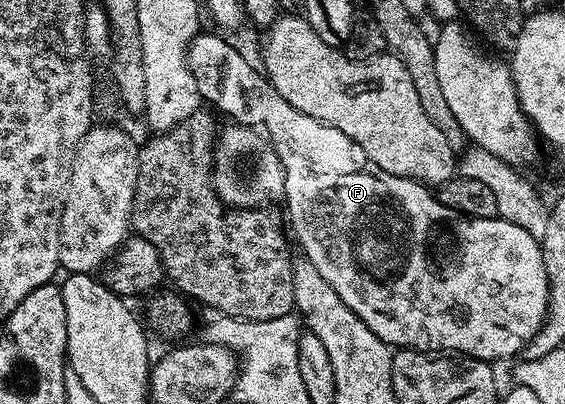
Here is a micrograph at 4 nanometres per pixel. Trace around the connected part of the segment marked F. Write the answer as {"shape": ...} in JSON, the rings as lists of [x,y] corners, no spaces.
{"shape":[[[200,33],[196,35],[195,38],[189,43],[188,58],[190,71],[195,77],[195,82],[198,86],[199,93],[201,94],[202,100],[204,100],[206,104],[210,103],[210,105],[208,104],[210,108],[218,107],[223,114],[230,115],[228,118],[232,120],[232,122],[242,125],[260,125],[263,128],[264,134],[267,136],[269,142],[273,144],[275,153],[283,165],[283,173],[285,174],[285,197],[283,200],[283,206],[289,210],[289,223],[291,226],[293,226],[294,235],[292,235],[292,238],[295,240],[295,243],[295,238],[297,238],[297,243],[299,246],[301,246],[300,254],[304,256],[304,258],[309,259],[311,261],[311,265],[315,265],[315,269],[319,269],[319,274],[323,276],[323,281],[327,281],[327,285],[331,285],[331,289],[335,289],[335,293],[339,293],[339,297],[343,297],[345,304],[348,305],[350,309],[353,310],[353,312],[355,312],[356,315],[359,316],[360,319],[365,322],[365,324],[367,324],[372,331],[375,332],[375,334],[377,334],[385,343],[392,345],[394,348],[412,349],[414,351],[423,351],[426,353],[456,353],[458,355],[467,355],[470,359],[483,359],[486,361],[494,361],[493,359],[509,359],[512,357],[512,355],[520,356],[522,352],[524,352],[525,346],[532,341],[532,339],[535,337],[535,333],[545,323],[545,314],[549,312],[549,282],[547,281],[547,269],[543,265],[543,253],[541,252],[541,244],[538,239],[531,236],[530,233],[527,233],[527,230],[520,228],[519,225],[512,224],[508,217],[498,217],[495,219],[470,219],[468,217],[457,217],[454,218],[455,221],[453,223],[453,259],[455,262],[457,262],[457,264],[455,264],[454,267],[447,268],[446,271],[441,271],[440,261],[433,256],[433,254],[435,254],[437,251],[436,245],[433,243],[428,243],[428,241],[425,239],[421,239],[417,244],[413,244],[413,223],[409,219],[401,219],[401,207],[399,204],[397,204],[397,199],[425,199],[428,197],[428,195],[430,198],[430,188],[425,185],[419,185],[418,180],[404,179],[403,177],[392,175],[383,169],[379,169],[378,167],[370,165],[367,153],[358,145],[358,143],[356,143],[354,139],[347,137],[347,133],[343,133],[337,127],[334,127],[332,122],[311,117],[300,106],[292,107],[292,105],[289,104],[288,101],[285,100],[284,97],[281,96],[280,93],[277,92],[276,89],[273,88],[272,85],[269,84],[268,81],[265,80],[264,77],[252,67],[251,64],[249,64],[248,57],[245,56],[243,52],[236,51],[236,49],[224,39],[226,36],[224,34],[221,35],[206,35],[206,33]]]}

